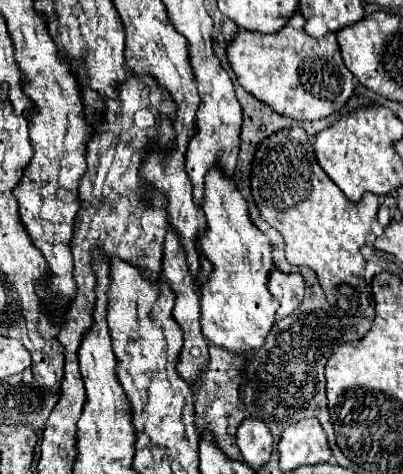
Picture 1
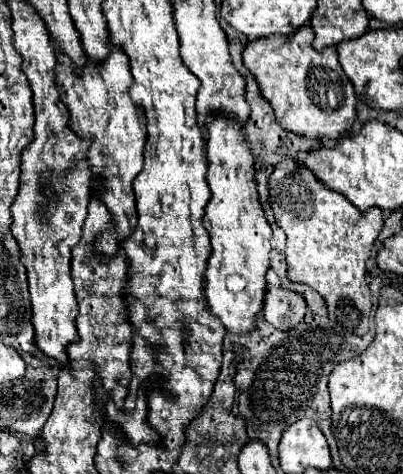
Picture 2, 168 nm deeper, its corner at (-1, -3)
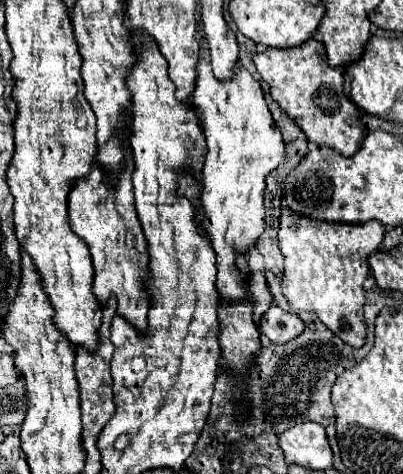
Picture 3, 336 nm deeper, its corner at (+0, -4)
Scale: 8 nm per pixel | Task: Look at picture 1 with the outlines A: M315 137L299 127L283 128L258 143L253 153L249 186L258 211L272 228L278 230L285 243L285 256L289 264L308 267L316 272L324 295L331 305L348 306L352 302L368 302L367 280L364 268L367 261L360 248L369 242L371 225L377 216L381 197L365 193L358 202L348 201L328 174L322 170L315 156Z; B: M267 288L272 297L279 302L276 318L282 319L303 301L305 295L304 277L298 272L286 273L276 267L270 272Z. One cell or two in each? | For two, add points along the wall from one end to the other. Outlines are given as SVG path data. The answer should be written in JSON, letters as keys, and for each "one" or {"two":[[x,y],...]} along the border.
{"A":"one","B":"one"}

